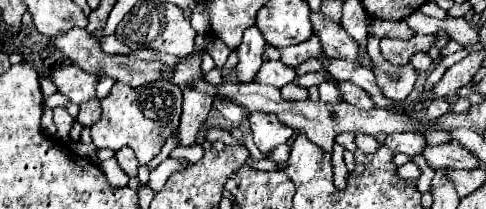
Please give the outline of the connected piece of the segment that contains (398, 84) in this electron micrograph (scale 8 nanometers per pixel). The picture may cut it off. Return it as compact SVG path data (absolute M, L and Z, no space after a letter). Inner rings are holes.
M370 26L367 29L367 54L377 64L375 76L377 76L381 92L387 98L395 100L395 102L407 100L407 96L411 94L419 72L411 64L407 64L407 66L393 66L393 64L385 62L385 58L379 52L379 38L375 38L372 35Z

